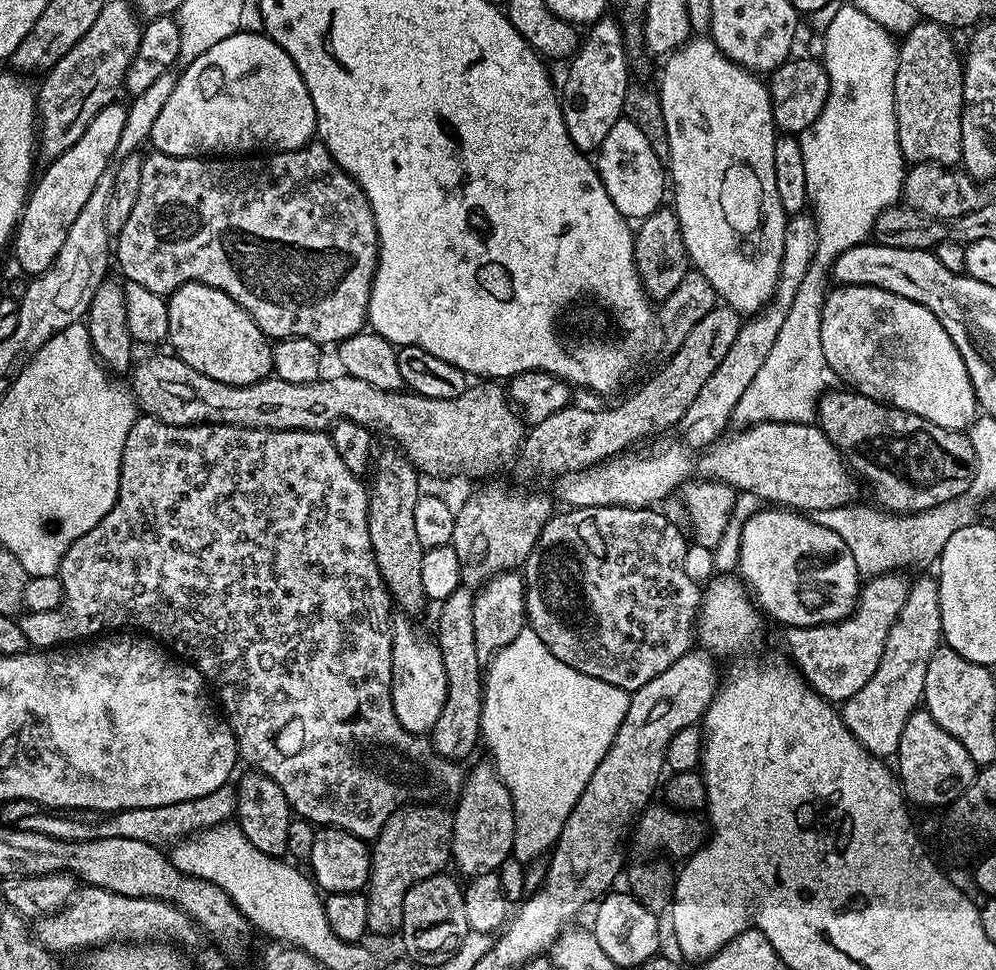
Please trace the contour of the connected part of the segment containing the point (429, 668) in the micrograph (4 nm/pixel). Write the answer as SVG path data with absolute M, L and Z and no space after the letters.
M397 615L392 622L392 705L398 722L411 732L431 733L434 722L438 722L438 714L442 714L442 706L446 706L448 683L446 682L446 666L442 666L442 654L435 639L430 638L420 628L411 624L409 617Z

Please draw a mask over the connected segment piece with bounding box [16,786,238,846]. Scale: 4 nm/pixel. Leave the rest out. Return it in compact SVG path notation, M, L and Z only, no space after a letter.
M228 786L214 790L197 800L178 802L170 806L158 806L157 808L125 808L123 812L109 815L100 824L100 830L84 822L72 818L64 818L62 814L52 812L37 812L26 816L17 822L17 827L23 832L42 833L56 840L76 841L91 840L100 836L117 836L118 838L138 838L147 844L157 846L171 845L185 836L199 832L202 828L212 828L216 824L223 824L233 819L238 792L235 787Z

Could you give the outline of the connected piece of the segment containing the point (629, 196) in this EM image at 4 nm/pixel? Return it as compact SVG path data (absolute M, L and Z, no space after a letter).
M622 118L610 126L610 134L602 138L594 163L601 182L606 186L606 194L610 194L614 206L626 218L639 222L663 205L660 203L664 196L666 200L665 161L654 154L654 146L646 142L646 134L642 134L634 122Z

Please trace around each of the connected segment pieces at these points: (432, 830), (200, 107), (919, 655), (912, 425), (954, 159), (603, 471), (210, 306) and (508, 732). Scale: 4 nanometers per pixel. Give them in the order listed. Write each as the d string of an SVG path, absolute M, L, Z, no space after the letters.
M405 806L395 812L382 826L379 836L371 841L372 869L368 875L368 932L376 936L399 933L402 926L402 906L410 886L436 876L449 867L452 858L452 812L444 806Z
M241 30L234 33L230 38L222 38L222 42L210 46L210 50L206 50L206 54L194 58L194 62L190 62L183 71L184 73L181 71L177 75L174 94L170 94L166 106L162 106L162 114L158 114L158 119L154 121L152 127L150 144L157 152L170 154L171 156L202 156L205 158L232 158L237 154L264 154L269 150L272 152L293 152L303 148L317 135L314 102L310 98L310 90L306 90L306 82L302 78L298 66L294 66L290 54L286 54L286 50L282 50L282 46L275 44L263 32Z
M930 574L913 579L908 586L906 602L890 626L874 678L842 704L844 725L870 754L881 758L895 757L902 738L902 726L906 726L906 718L917 711L924 699L926 666L936 649L941 647L942 630L937 577Z
M829 390L820 398L818 405L818 427L830 438L840 455L844 457L849 469L861 481L868 483L872 496L883 511L903 514L905 512L925 512L939 504L957 500L967 492L976 472L974 446L970 446L967 431L955 432L946 426L936 426L918 414L898 410L869 396L852 390L836 392Z
M924 20L917 22L898 44L894 114L900 152L912 164L935 162L956 166L961 163L964 66L952 36L943 24Z
M660 448L645 456L620 454L587 468L585 472L573 472L571 476L559 477L560 496L568 508L593 508L593 506L616 506L618 508L646 508L659 505L659 500L675 493L689 479L688 460L672 448L667 452Z
M183 284L167 297L168 339L171 351L186 366L194 366L202 374L223 384L236 384L244 388L259 380L269 379L272 371L272 344L269 337L222 290L214 290L205 284Z
M525 626L509 645L492 657L483 673L484 701L480 719L480 735L483 747L488 747L491 763L497 776L503 779L512 795L512 808L521 825L530 824L531 828L550 834L559 835L560 826L570 818L590 774L598 770L598 762L610 750L622 718L626 718L629 693L621 688L610 686L598 678L590 678L566 662L558 662L554 654Z

